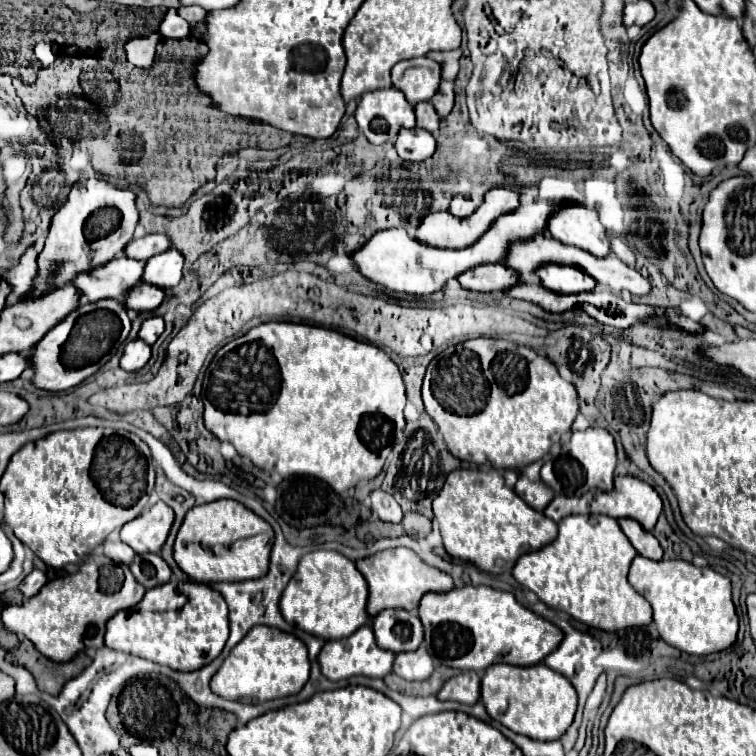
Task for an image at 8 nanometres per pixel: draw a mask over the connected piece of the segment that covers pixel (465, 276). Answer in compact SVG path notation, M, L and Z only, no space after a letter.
M483 264L469 268L469 272L463 272L457 276L459 284L467 290L475 292L493 292L493 290L505 290L515 286L521 278L517 272L511 272L509 268L503 268L503 264Z

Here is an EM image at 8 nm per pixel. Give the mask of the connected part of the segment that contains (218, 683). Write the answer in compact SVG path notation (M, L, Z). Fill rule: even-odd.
M255 626L223 660L217 674L211 678L211 690L223 698L259 704L273 698L297 694L309 678L307 646L289 632L271 626Z

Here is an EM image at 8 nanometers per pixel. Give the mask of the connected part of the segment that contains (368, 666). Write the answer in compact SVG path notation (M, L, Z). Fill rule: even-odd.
M365 624L355 634L343 638L343 640L327 640L321 654L319 654L319 664L321 664L321 672L329 680L343 680L343 678L351 678L351 676L383 678L385 674L391 672L393 658L395 658L395 654L391 650L383 650L375 644L371 626Z

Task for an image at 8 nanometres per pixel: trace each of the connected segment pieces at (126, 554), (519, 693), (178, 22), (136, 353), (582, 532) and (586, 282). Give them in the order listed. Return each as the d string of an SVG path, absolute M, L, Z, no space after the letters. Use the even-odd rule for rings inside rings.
M109 536L105 542L103 542L103 554L109 556L111 560L115 562L121 562L121 564L131 564L133 556L135 556L135 550L131 546L127 546L125 542L121 542L117 536Z
M495 664L487 668L481 680L481 690L481 702L485 704L491 718L511 728L513 732L535 740L559 740L565 734L565 726L571 726L577 708L577 692L571 682L545 664Z
M169 8L161 26L159 26L159 34L163 38L183 38L189 34L189 24L177 16L175 8Z
M137 338L137 340L125 344L125 350L123 350L119 364L127 372L137 372L149 362L149 358L151 358L151 346Z
M571 514L559 522L559 534L551 544L517 560L513 576L547 606L567 612L589 626L611 632L619 628L641 628L651 622L651 606L627 582L629 564L635 556L635 548L631 548L615 518L603 514Z
M547 264L537 270L537 276L541 278L541 284L545 288L559 292L559 294L591 292L597 286L595 278L591 278L585 272L579 272L577 268L571 268L571 266Z

